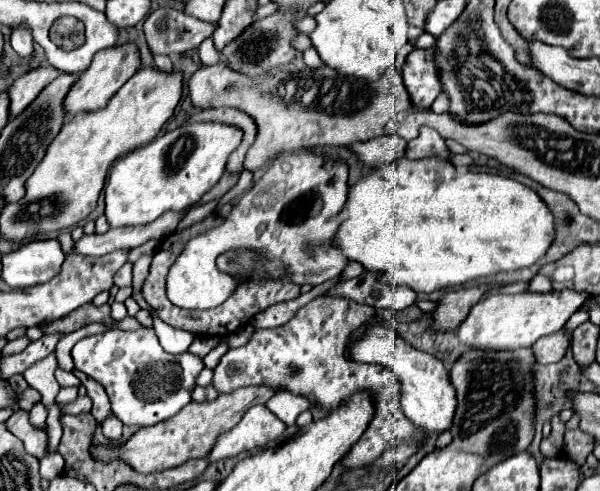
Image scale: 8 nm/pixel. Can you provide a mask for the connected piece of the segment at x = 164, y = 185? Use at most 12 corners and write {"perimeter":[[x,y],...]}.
{"perimeter":[[182,125],[120,157],[112,229],[200,201],[242,133]]}

